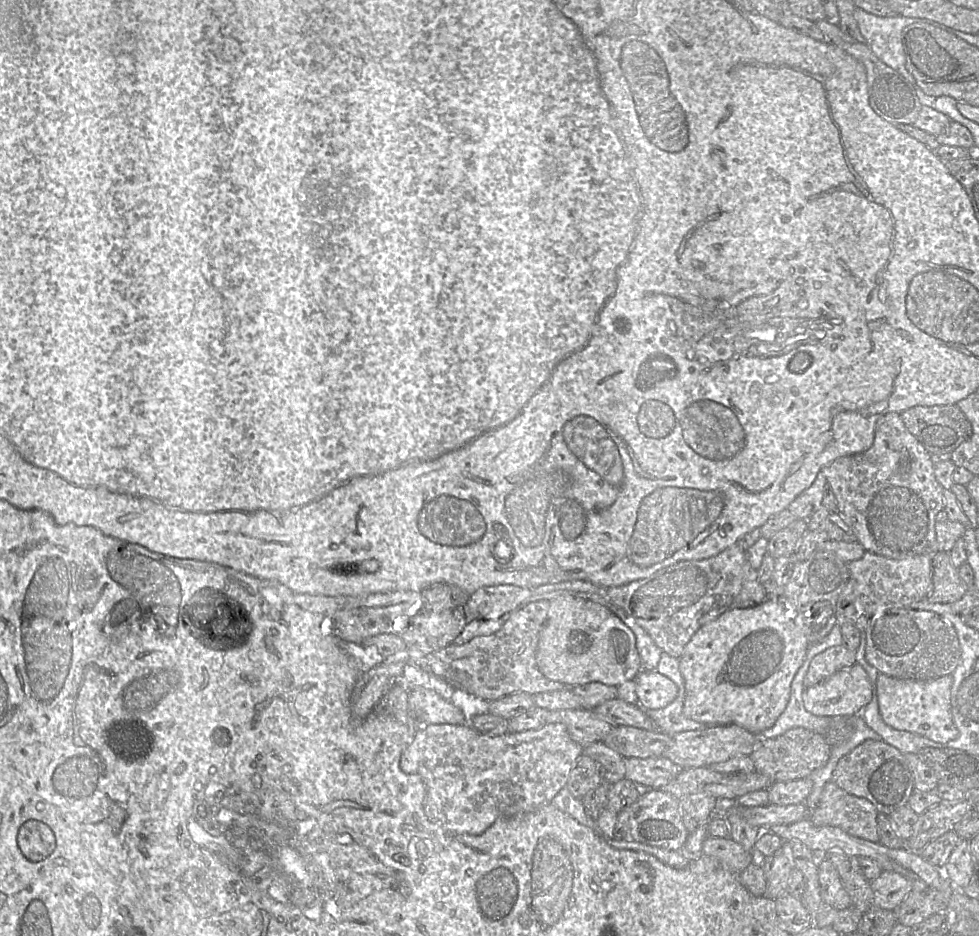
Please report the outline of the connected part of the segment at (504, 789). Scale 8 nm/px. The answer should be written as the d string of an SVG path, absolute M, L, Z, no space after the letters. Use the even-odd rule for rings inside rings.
M562 723L546 724L538 730L528 730L517 733L506 733L497 737L489 737L480 734L474 730L469 724L451 725L439 724L421 726L417 731L413 742L404 751L400 759L400 768L406 774L418 774L426 786L426 797L424 800L424 812L427 818L445 830L458 833L480 835L486 831L498 818L511 817L528 812L535 811L552 802L557 793L564 787L570 777L570 772L575 766L579 757L583 754L584 747L575 742L569 735L567 727Z

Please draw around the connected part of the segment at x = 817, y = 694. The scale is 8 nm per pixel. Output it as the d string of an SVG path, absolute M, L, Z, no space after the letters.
M860 664L841 670L822 683L805 688L803 704L805 709L818 717L853 717L861 715L863 709L872 701L872 683Z

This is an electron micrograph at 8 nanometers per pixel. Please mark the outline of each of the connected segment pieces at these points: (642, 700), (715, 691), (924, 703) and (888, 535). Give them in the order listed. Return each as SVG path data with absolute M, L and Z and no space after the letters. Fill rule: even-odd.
M642 670L635 681L638 704L645 711L663 709L678 695L677 685L656 671Z
M785 596L751 608L726 611L703 625L679 658L685 682L684 716L710 727L737 725L755 735L771 728L786 709L792 681L806 659L810 627L811 608L797 608Z
M880 673L877 678L877 697L883 721L897 729L924 736L935 742L946 744L957 739L959 731L955 726L951 710L952 675L945 675L930 680L897 679Z
M899 413L882 416L876 422L874 434L873 444L867 451L837 458L820 470L837 499L837 512L868 552L891 559L933 555L938 551L936 516L944 509L944 488L936 479L933 456L909 432Z

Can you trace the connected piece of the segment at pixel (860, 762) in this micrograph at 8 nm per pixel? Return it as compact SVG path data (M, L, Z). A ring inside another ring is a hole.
M882 739L866 740L843 756L834 770L832 782L847 793L868 800L879 813L887 816L906 806L915 790L905 755Z

